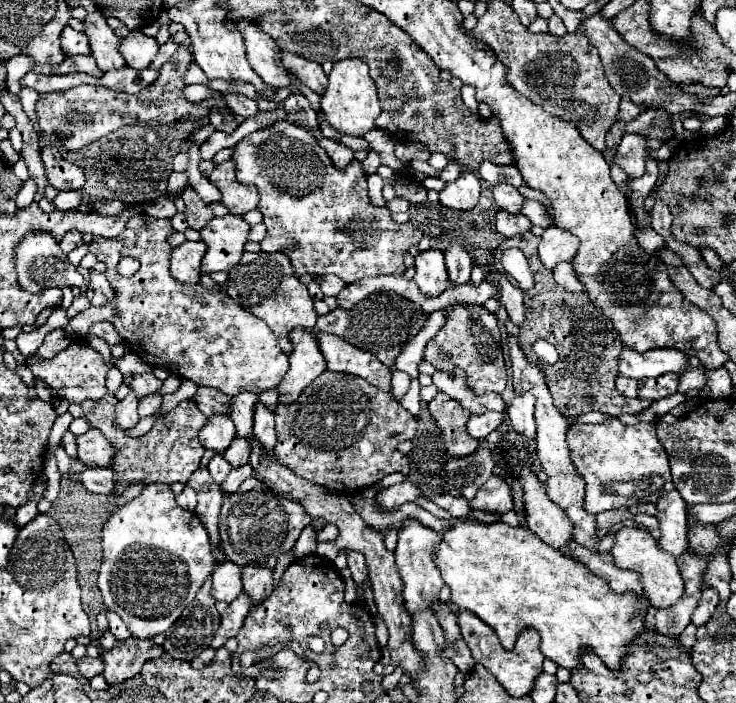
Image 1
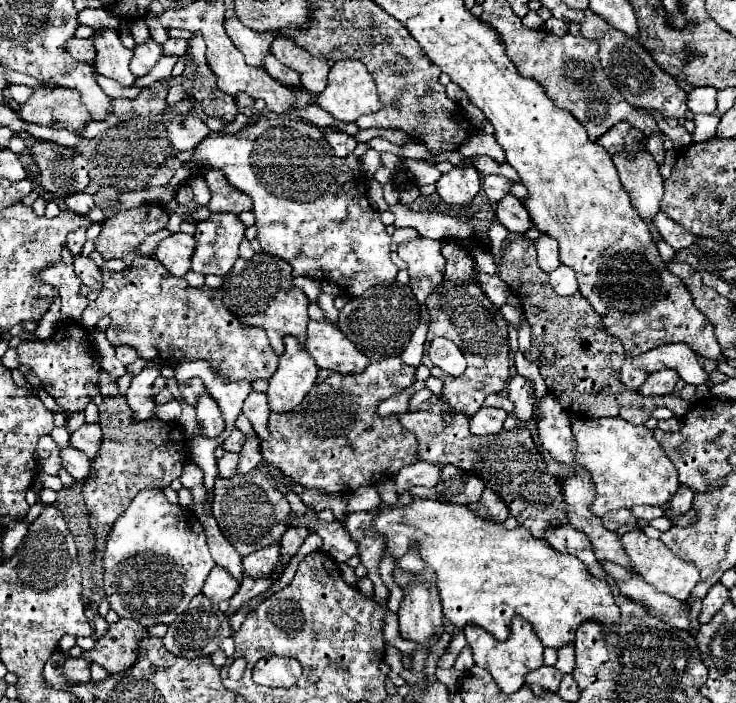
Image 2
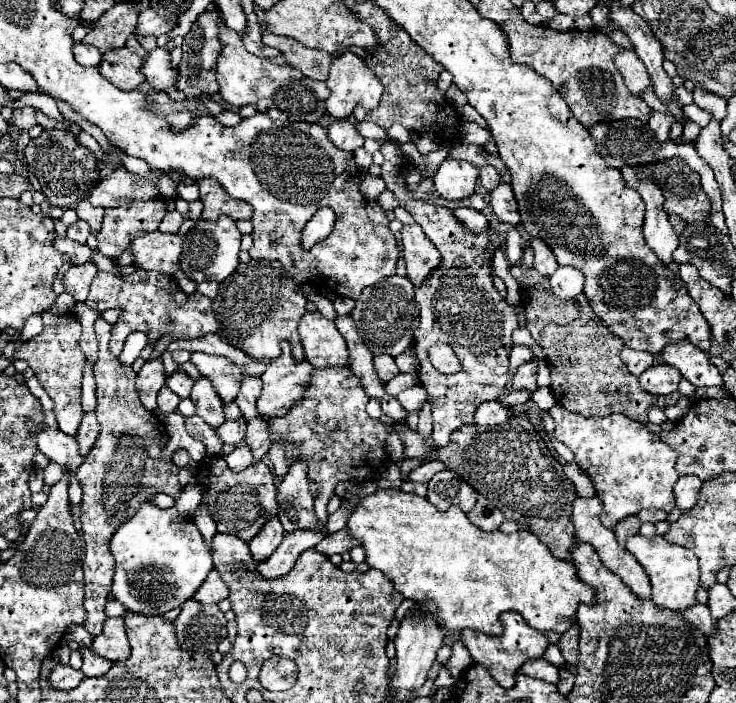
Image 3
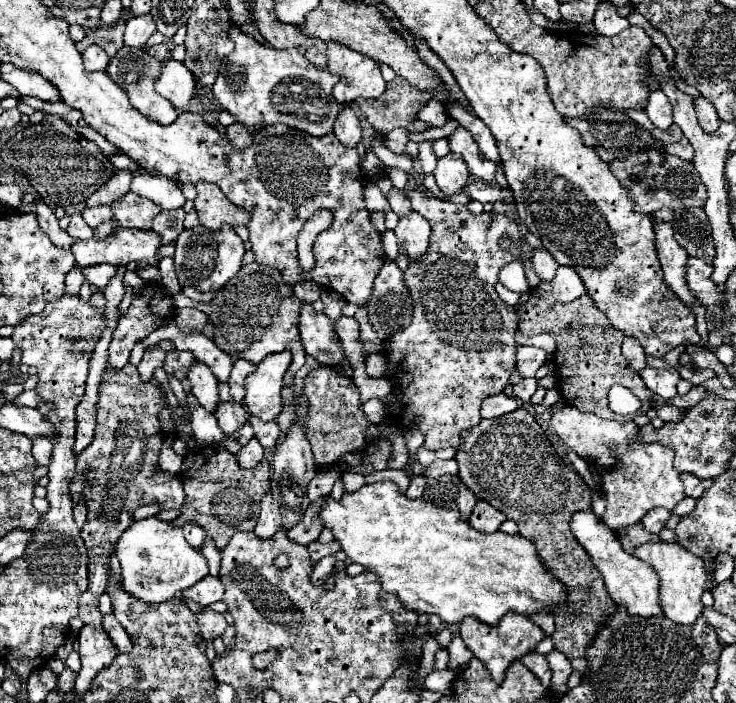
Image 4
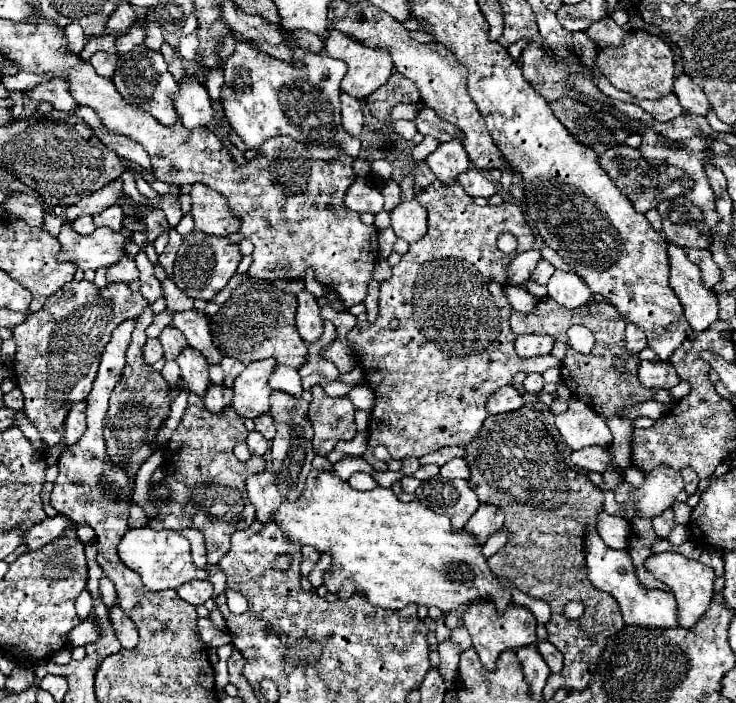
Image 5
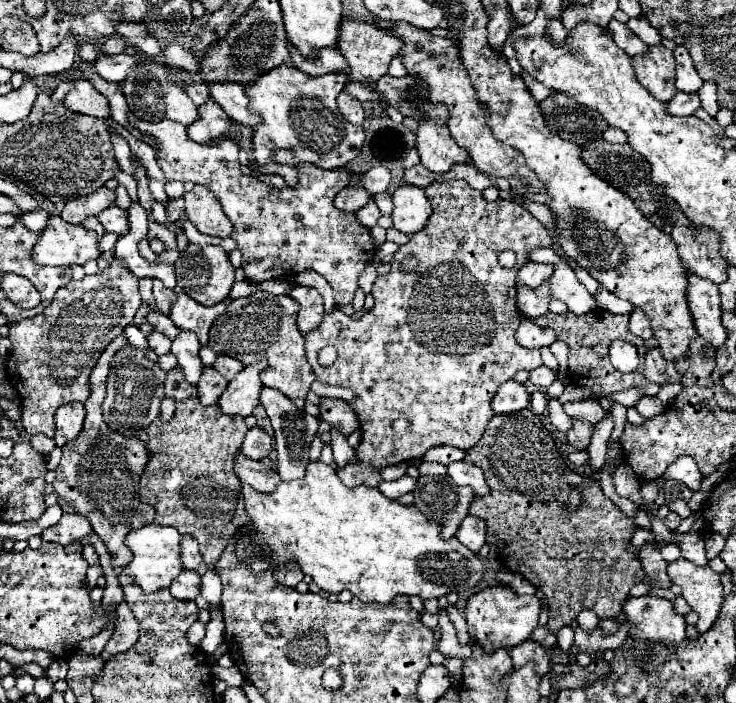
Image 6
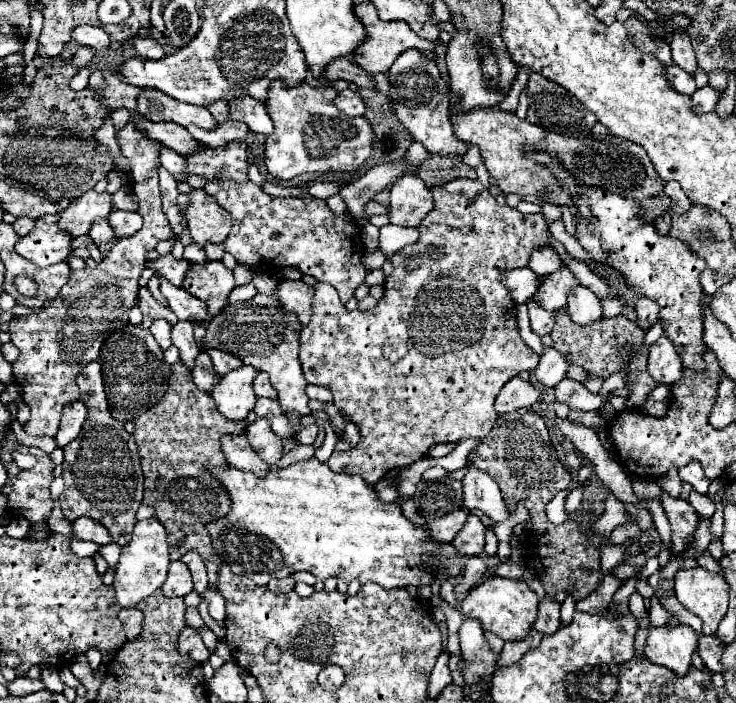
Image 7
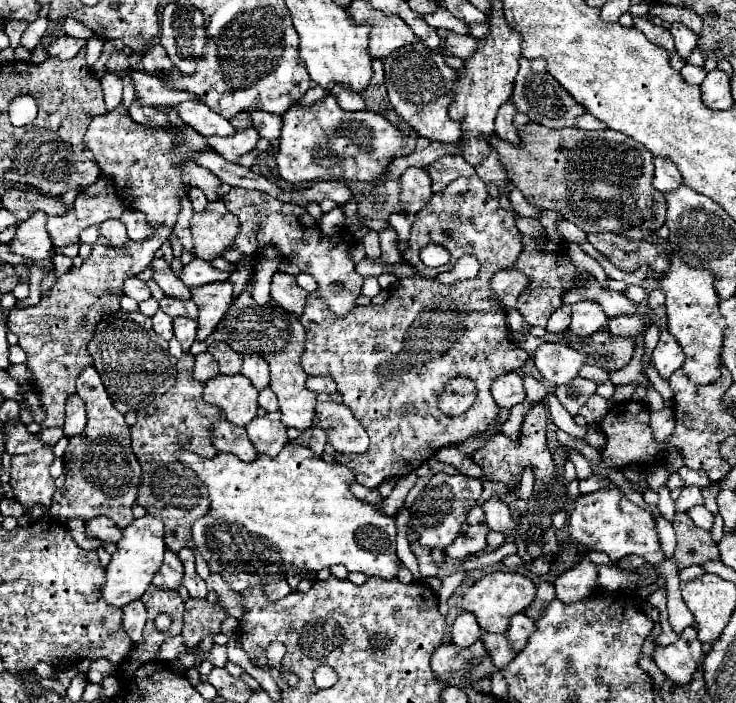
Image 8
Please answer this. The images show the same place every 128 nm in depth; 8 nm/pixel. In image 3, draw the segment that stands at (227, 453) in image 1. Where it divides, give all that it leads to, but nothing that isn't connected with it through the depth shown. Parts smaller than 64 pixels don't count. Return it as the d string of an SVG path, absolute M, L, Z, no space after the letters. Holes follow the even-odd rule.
M240 416L238 420L224 420L218 428L216 434L222 442L226 444L236 444L244 438L244 430L246 430L246 418Z

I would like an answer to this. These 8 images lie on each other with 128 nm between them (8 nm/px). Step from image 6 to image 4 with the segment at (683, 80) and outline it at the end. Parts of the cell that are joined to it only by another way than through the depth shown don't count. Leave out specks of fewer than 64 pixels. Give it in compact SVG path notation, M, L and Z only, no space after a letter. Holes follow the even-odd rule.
M696 96L694 98L694 110L698 114L698 124L702 126L704 132L714 132L720 126L720 118L718 118L712 102L704 100L702 96Z

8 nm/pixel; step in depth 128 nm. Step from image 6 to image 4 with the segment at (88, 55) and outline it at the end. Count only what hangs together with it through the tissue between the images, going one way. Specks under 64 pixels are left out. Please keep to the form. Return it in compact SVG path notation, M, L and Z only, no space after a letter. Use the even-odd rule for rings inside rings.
M120 20L114 26L98 26L96 30L90 30L84 36L84 40L76 44L76 48L80 52L84 52L90 44L100 44L108 56L116 56L118 50L124 46L122 34L124 34L124 20Z

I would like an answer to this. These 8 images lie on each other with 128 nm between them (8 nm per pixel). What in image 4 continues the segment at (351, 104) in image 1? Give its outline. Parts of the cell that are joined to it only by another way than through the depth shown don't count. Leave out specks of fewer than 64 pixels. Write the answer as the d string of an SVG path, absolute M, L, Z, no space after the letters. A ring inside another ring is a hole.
M328 42L326 46L328 70L342 78L332 90L336 102L350 104L358 96L378 98L384 92L386 82L382 78L380 64L340 42Z

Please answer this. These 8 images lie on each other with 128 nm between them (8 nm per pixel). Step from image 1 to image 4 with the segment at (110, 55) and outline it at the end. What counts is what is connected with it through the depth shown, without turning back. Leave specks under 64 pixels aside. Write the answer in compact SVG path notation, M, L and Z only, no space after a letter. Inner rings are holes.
M124 46L108 64L106 72L110 74L110 78L128 94L130 98L130 104L138 110L142 110L144 114L148 114L148 118L160 122L160 124L170 124L178 114L174 110L174 106L166 100L166 98L160 98L154 90L154 84L156 84L156 78L160 76L160 60L150 56L146 50L136 50L136 48L128 48Z

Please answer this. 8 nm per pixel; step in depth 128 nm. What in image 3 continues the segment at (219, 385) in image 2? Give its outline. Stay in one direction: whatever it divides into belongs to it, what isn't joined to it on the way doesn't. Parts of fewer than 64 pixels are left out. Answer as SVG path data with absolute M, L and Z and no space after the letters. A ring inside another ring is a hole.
M192 352L190 362L200 370L202 376L210 378L216 392L224 402L232 402L238 394L242 372L240 366L236 366L230 358L226 356L212 356L204 352Z

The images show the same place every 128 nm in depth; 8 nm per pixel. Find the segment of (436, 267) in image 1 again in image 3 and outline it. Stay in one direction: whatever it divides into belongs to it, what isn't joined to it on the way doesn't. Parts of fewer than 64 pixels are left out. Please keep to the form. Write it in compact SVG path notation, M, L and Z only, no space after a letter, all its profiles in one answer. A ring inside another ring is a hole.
M406 224L402 226L400 234L404 244L404 260L408 268L406 276L414 282L414 286L418 286L430 274L430 270L440 264L440 254L432 246L432 242L428 242L428 236L424 234L422 226ZM408 348L404 354L396 358L396 364L402 372L416 372L416 354L412 348Z

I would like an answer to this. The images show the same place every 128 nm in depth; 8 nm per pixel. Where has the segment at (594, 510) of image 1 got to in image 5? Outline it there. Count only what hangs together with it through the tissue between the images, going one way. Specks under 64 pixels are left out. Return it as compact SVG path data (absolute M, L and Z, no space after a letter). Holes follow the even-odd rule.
M570 400L568 410L556 416L556 428L572 450L586 446L606 448L612 444L612 432L604 418L580 400ZM658 466L652 474L646 474L646 482L640 488L634 488L628 482L622 482L614 488L616 502L624 506L624 518L642 516L658 516L664 510L672 508L676 496L684 490L684 480L678 470Z

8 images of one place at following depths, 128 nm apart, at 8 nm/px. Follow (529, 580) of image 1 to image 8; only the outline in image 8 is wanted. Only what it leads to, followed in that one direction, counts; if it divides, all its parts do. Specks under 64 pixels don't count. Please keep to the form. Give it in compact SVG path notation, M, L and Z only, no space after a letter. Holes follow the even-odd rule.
M288 442L276 458L260 454L256 462L240 462L240 458L224 452L218 452L214 458L204 458L190 450L178 450L178 460L188 466L208 490L210 510L192 526L196 550L208 562L210 572L218 572L232 590L242 592L248 586L274 584L286 572L318 572L334 564L344 564L350 572L366 572L366 576L396 578L396 518L382 514L372 504L360 502L348 490L354 474L346 466L328 464L316 458L310 448L292 442Z

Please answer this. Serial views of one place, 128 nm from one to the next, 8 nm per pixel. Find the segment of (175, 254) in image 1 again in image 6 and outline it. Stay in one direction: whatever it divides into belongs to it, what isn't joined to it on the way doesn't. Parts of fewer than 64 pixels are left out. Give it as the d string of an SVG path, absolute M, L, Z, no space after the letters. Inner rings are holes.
M56 214L48 218L46 228L40 232L36 246L32 248L32 258L40 266L84 264L98 256L96 236L84 226L64 222Z

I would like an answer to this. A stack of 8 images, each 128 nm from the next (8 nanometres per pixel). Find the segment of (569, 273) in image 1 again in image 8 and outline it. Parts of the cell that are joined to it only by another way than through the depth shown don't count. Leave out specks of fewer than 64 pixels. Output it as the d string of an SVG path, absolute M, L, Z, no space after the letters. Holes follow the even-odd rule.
M590 300L576 302L572 304L572 322L570 322L570 332L578 338L588 338L602 326L606 326L608 316L604 314L600 304L594 304Z

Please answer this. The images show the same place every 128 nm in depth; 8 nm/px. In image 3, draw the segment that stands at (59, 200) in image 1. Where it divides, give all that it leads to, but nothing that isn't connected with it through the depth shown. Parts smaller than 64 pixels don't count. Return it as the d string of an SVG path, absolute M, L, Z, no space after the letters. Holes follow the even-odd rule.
M84 200L84 202L80 202L76 206L76 214L78 214L80 220L84 220L84 222L90 224L90 228L92 228L94 234L100 232L100 222L102 222L102 216L104 216L104 208L96 208L96 206L92 206L90 202Z

